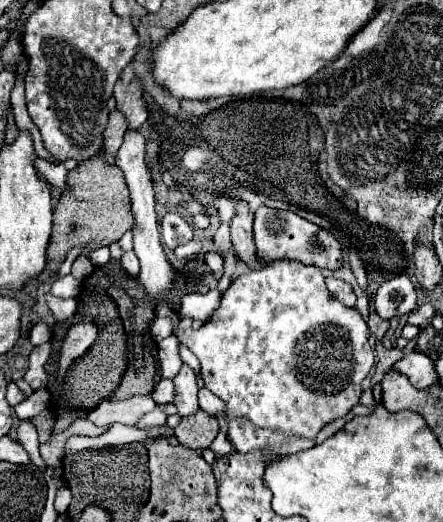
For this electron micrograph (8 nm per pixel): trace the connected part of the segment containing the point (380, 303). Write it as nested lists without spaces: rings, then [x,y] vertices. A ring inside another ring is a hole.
[[[397,275],[379,285],[373,297],[373,307],[377,315],[385,321],[401,315],[409,315],[417,307],[417,295],[411,279],[407,275]]]

